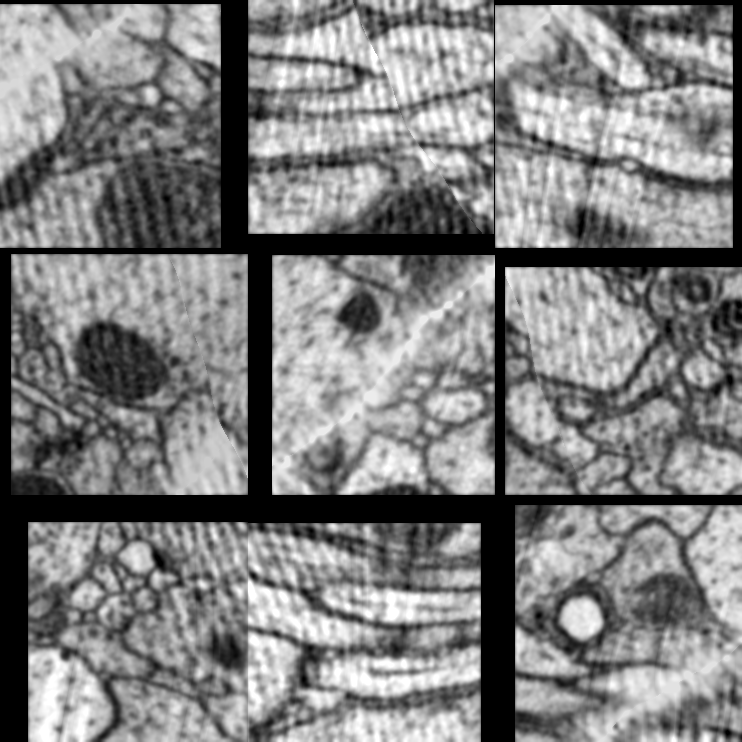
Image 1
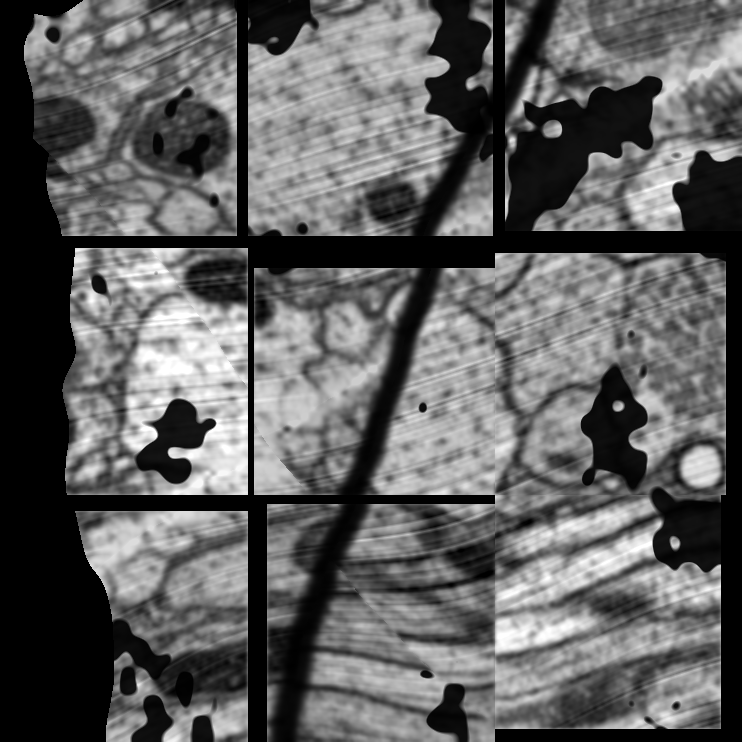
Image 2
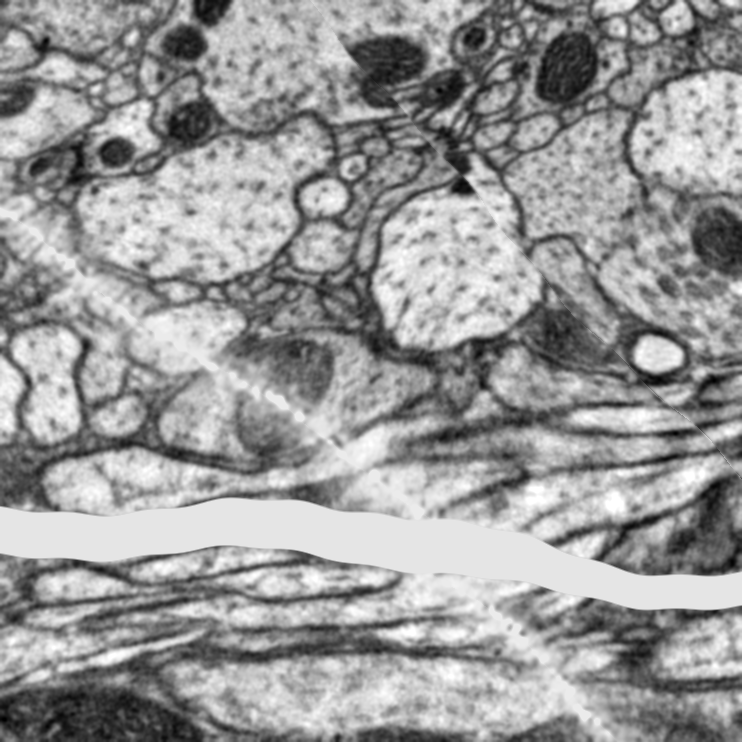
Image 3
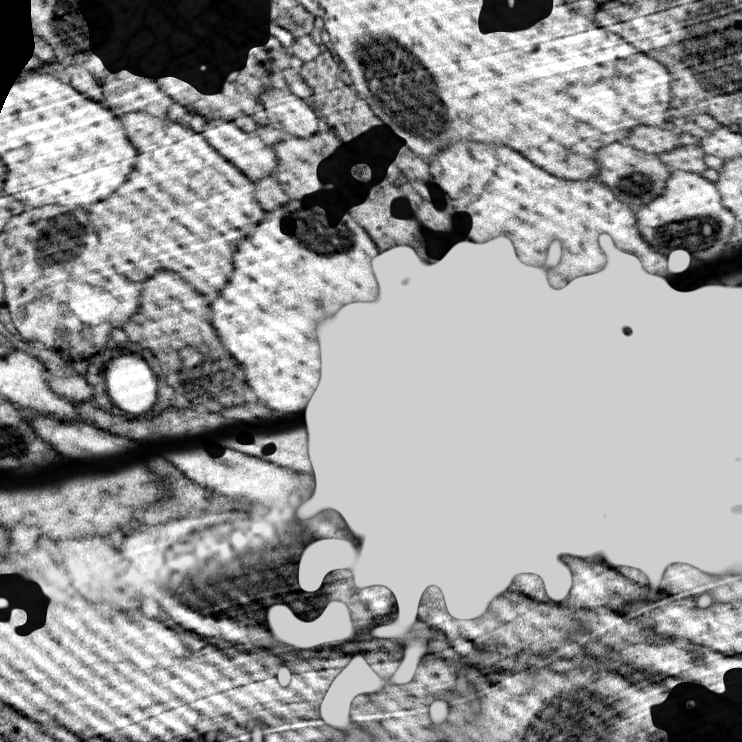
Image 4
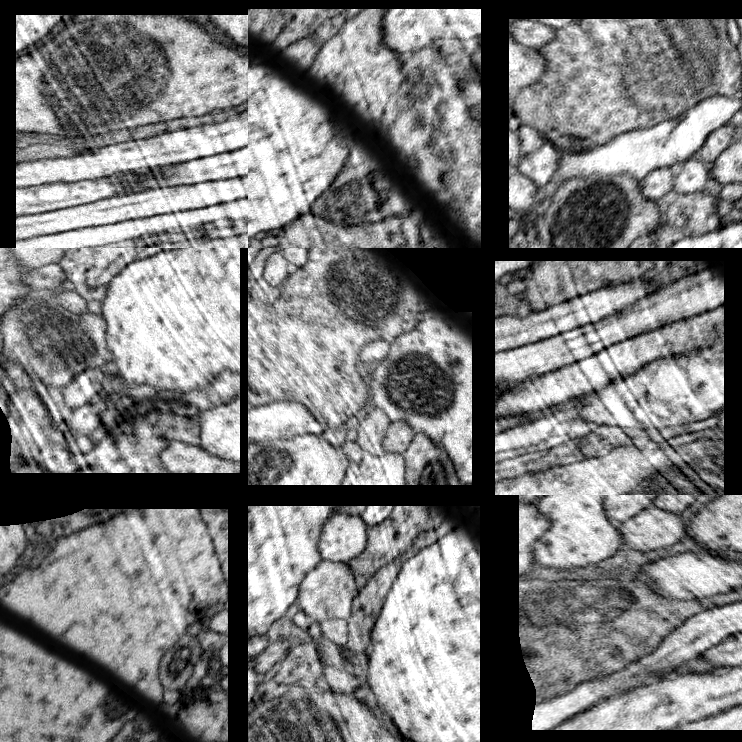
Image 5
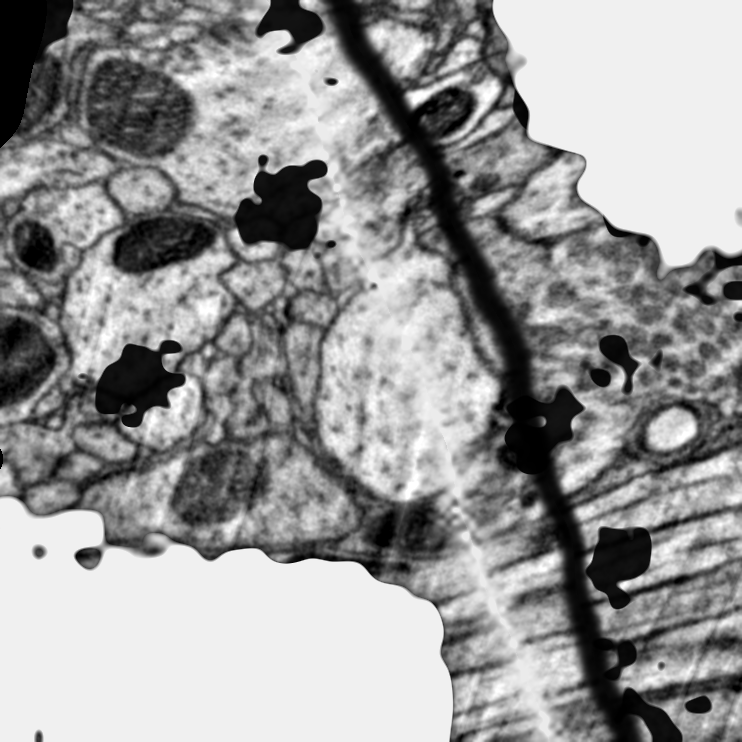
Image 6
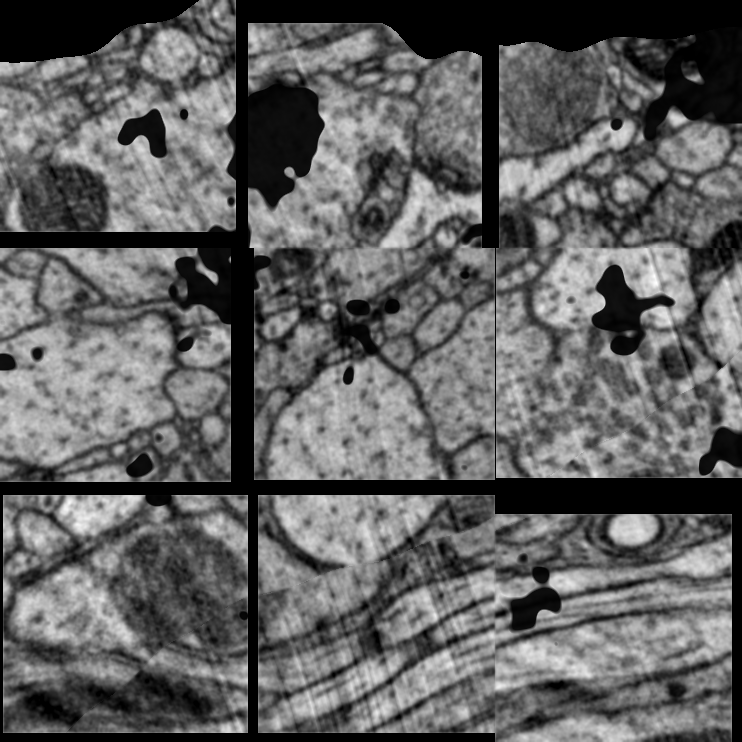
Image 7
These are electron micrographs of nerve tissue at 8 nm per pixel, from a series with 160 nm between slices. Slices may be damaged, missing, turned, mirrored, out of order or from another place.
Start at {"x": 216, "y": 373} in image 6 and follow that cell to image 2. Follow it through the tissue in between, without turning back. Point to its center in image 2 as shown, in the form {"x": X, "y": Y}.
{"x": 308, "y": 450}

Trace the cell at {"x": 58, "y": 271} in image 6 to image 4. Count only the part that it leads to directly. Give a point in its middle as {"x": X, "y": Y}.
{"x": 685, "y": 222}

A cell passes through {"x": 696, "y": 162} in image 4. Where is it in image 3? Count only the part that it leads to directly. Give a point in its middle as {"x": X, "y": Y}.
{"x": 122, "y": 86}

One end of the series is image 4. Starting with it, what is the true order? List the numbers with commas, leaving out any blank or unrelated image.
4, 1, 3, 5, 7, 2, 6

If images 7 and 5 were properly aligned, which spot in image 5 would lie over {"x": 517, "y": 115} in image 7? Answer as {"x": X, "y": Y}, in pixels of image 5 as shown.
{"x": 620, "y": 100}

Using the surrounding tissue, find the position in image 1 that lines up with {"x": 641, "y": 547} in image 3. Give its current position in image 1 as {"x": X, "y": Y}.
{"x": 591, "y": 86}

